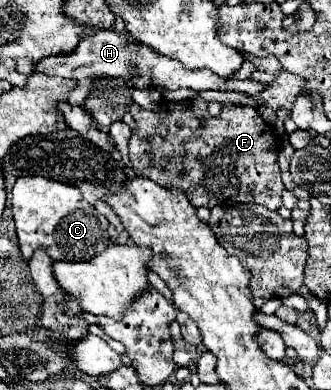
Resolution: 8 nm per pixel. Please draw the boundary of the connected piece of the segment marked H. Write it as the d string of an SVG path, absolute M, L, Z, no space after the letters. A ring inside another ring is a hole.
M113 29L97 31L95 35L89 37L89 43L85 43L85 39L81 39L77 49L71 55L45 57L45 59L37 61L37 65L33 65L33 67L37 73L77 81L77 89L73 89L73 93L69 93L69 105L81 105L83 99L89 95L93 81L101 75L117 77L123 81L133 81L133 77L127 75L133 67L137 67L139 73L149 73L153 79L153 87L165 87L165 89L183 89L185 87L185 89L193 89L193 91L239 91L239 93L247 93L247 95L255 95L261 89L267 89L265 83L257 83L253 79L247 79L247 81L227 79L225 81L223 77L217 77L209 69L195 69L195 71L185 69L181 63L177 63L169 57L161 57L159 53L151 51L149 47L145 47L141 43L129 43L129 37L125 33L115 33Z

